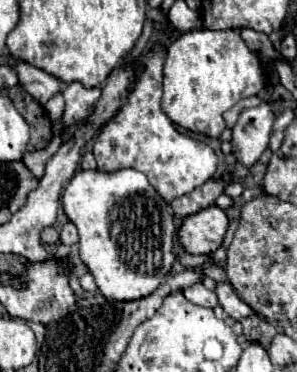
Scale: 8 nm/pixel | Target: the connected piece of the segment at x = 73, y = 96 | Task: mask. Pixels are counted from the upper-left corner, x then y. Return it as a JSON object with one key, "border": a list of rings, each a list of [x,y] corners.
{"border":[[[71,82],[67,84],[67,88],[61,92],[65,98],[65,112],[63,112],[63,120],[61,124],[55,124],[55,132],[61,132],[61,126],[73,126],[81,124],[89,118],[91,108],[97,104],[97,100],[101,98],[101,88],[85,88],[79,82]]]}

